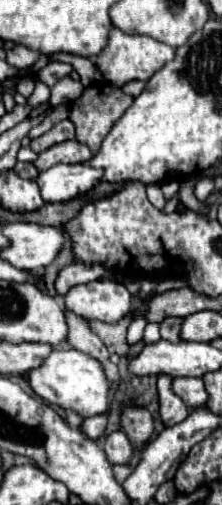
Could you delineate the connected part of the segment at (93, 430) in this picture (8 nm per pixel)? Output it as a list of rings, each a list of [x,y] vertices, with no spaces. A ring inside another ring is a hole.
[[[89,417],[83,423],[83,431],[87,433],[87,437],[91,437],[93,441],[97,441],[103,435],[105,425],[107,425],[107,417]]]

